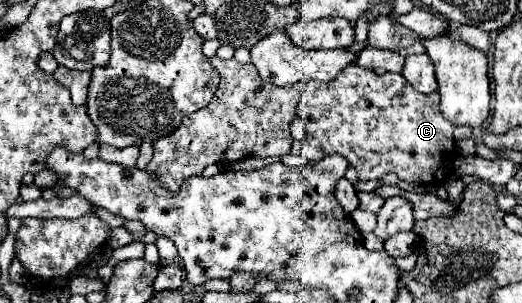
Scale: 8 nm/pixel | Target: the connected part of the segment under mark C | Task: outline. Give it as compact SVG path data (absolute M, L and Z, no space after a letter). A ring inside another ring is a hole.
M351 65L329 83L307 83L305 93L299 97L295 115L303 119L307 131L303 155L309 161L319 161L333 153L343 155L357 171L359 181L381 179L387 173L395 173L399 179L413 185L435 185L441 183L453 169L453 159L457 155L457 145L453 143L455 125L441 115L437 91L429 95L419 93L401 73L377 75L371 69Z

